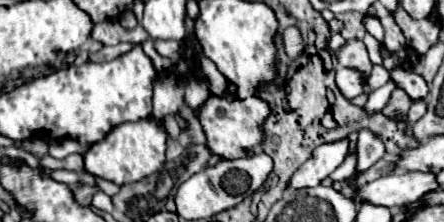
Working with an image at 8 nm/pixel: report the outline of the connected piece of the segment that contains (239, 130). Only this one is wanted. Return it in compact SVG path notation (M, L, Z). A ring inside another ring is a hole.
M227 82L227 94L231 94L231 100L227 96L209 94L209 98L203 102L197 114L207 138L207 148L211 154L219 156L221 160L237 160L237 158L253 156L255 148L259 148L265 140L265 120L273 114L273 108L261 96L239 98L233 82ZM221 112L223 116L219 116Z

